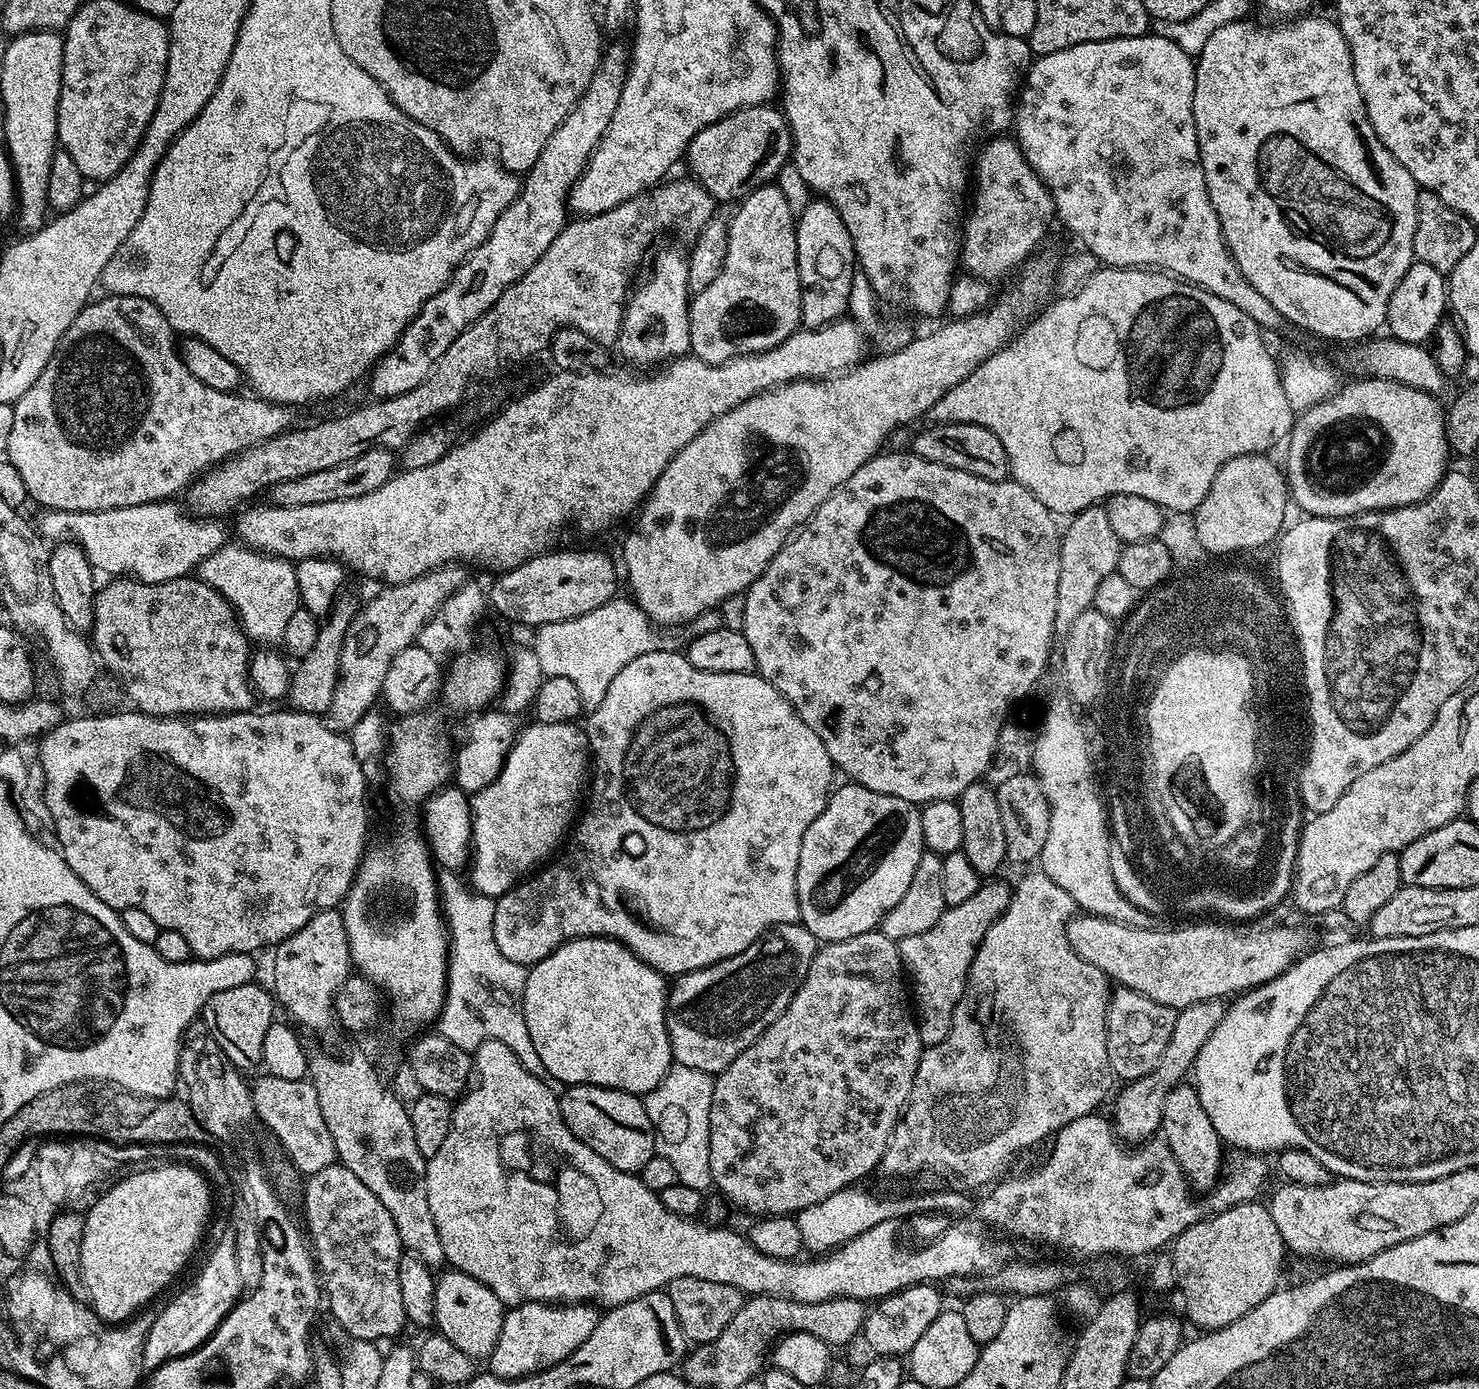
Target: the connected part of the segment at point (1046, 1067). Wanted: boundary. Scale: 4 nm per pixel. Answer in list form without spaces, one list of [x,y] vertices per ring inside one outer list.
[[[1033,870],[1033,872],[1026,873],[1020,881],[1015,881],[1012,897],[1006,910],[993,922],[990,930],[986,930],[974,954],[974,962],[968,971],[964,993],[954,1009],[950,1034],[946,1034],[942,1042],[927,1045],[920,1053],[918,1070],[914,1074],[908,1103],[904,1105],[900,1123],[896,1125],[892,1135],[888,1138],[888,1149],[884,1151],[882,1161],[883,1171],[888,1171],[892,1176],[912,1176],[915,1172],[926,1171],[927,1168],[945,1168],[946,1171],[953,1172],[968,1188],[976,1188],[979,1184],[988,1186],[1005,1175],[1004,1167],[1019,1152],[1032,1147],[1039,1140],[1046,1139],[1047,1141],[1055,1137],[1060,1128],[1074,1122],[1074,1118],[1093,1115],[1099,1109],[1096,1107],[1107,1098],[1108,1091],[1110,1091],[1110,1096],[1113,1091],[1112,1082],[1114,1083],[1114,1075],[1110,1062],[1107,1061],[1106,1050],[1110,981],[1105,972],[1098,970],[1098,966],[1083,960],[1066,938],[1068,921],[1077,915],[1077,912],[1074,898],[1070,898],[1070,894],[1066,894],[1066,890],[1062,890],[1062,886],[1058,886],[1058,882],[1051,880],[1044,872]]]

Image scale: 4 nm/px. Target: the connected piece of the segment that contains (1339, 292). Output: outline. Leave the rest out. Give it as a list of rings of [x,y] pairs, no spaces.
[[[1312,15],[1288,18],[1273,23],[1276,24],[1273,28],[1251,24],[1251,19],[1245,18],[1216,30],[1207,39],[1206,46],[1202,47],[1195,61],[1196,85],[1192,113],[1206,190],[1218,214],[1226,246],[1234,262],[1238,262],[1238,270],[1242,270],[1246,282],[1250,282],[1250,286],[1254,286],[1254,290],[1258,290],[1258,294],[1262,294],[1262,298],[1266,298],[1266,302],[1270,302],[1270,306],[1274,306],[1274,310],[1278,310],[1278,314],[1282,314],[1289,325],[1297,324],[1324,340],[1337,340],[1343,346],[1348,346],[1375,337],[1385,327],[1390,294],[1394,294],[1394,286],[1402,282],[1402,274],[1406,274],[1414,262],[1414,230],[1418,222],[1416,203],[1421,189],[1414,182],[1410,170],[1406,170],[1406,166],[1399,164],[1394,154],[1382,146],[1374,134],[1374,126],[1370,126],[1362,94],[1358,94],[1358,82],[1354,82],[1350,46],[1339,24],[1335,19],[1328,17],[1327,20],[1324,16]]]

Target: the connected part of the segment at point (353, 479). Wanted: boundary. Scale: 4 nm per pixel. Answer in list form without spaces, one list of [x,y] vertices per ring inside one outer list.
[[[379,446],[358,454],[358,458],[350,458],[350,462],[342,462],[342,466],[330,466],[330,470],[318,470],[314,474],[302,474],[302,478],[294,478],[290,482],[276,484],[271,490],[277,507],[318,506],[318,502],[342,502],[346,498],[362,498],[370,494],[370,490],[378,490],[397,471],[398,460],[389,449]]]

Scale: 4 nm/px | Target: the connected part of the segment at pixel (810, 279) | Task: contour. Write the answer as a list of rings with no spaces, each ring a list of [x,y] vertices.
[[[812,198],[808,205],[796,216],[796,253],[798,254],[798,278],[800,279],[800,322],[805,328],[821,328],[830,322],[841,319],[847,313],[848,303],[850,302],[850,286],[852,279],[858,275],[858,261],[856,251],[852,248],[852,239],[850,238],[850,230],[846,230],[846,222],[842,222],[842,218],[838,214],[838,210],[834,210],[834,206],[828,200],[823,198]]]

